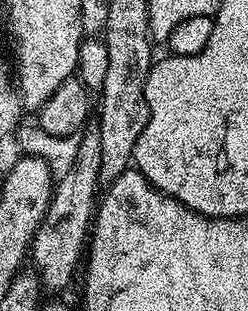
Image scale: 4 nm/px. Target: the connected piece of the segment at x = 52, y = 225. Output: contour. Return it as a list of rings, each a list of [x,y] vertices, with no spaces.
[[[89,127],[79,137],[79,142],[76,161],[70,166],[70,170],[66,170],[64,176],[55,181],[48,212],[40,224],[40,229],[32,237],[30,245],[30,260],[33,260],[40,270],[38,279],[47,291],[48,288],[52,291],[52,294],[60,294],[60,291],[75,278],[76,267],[79,264],[81,267],[82,257],[90,239],[90,229],[94,223],[94,213],[98,207],[98,193],[102,188],[102,138],[99,127]]]

